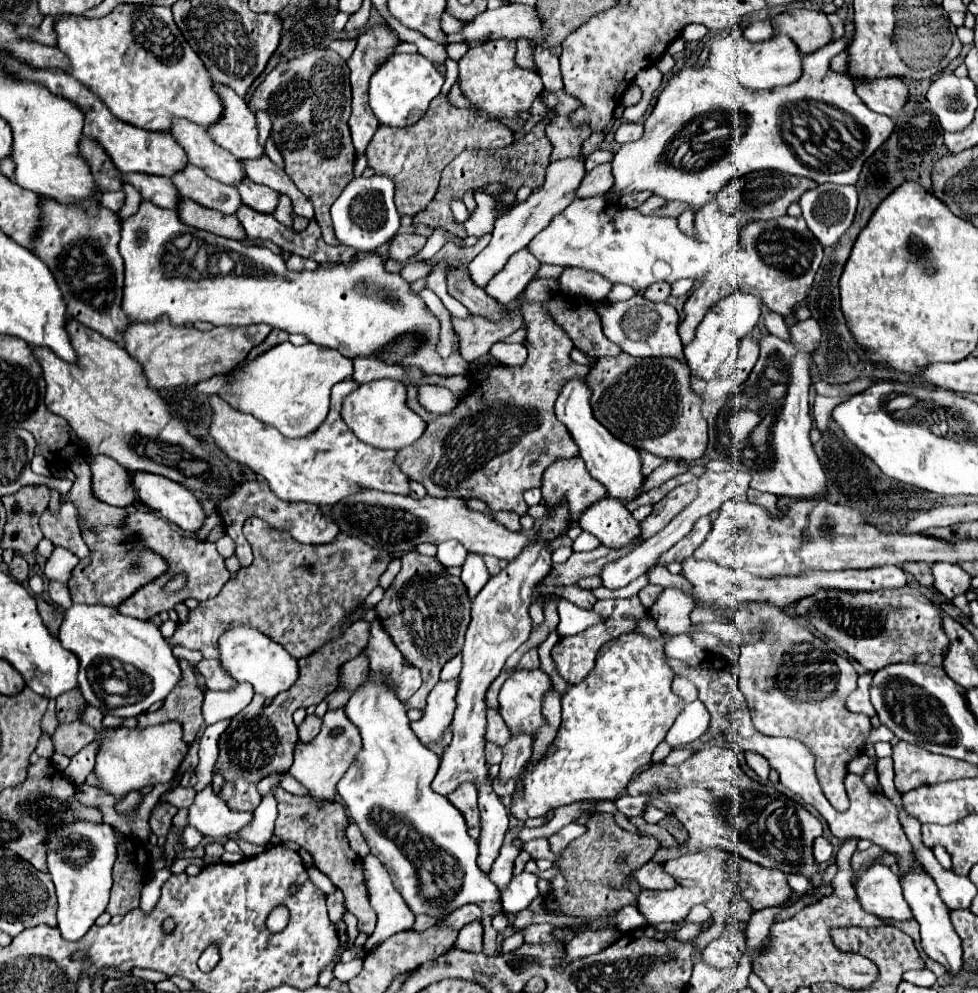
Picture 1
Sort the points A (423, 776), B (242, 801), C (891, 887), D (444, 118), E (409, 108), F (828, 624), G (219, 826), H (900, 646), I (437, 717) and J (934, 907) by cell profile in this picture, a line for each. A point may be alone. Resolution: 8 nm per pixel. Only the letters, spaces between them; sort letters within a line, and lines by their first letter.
A
B
C
D
E
F H
G
I
J

